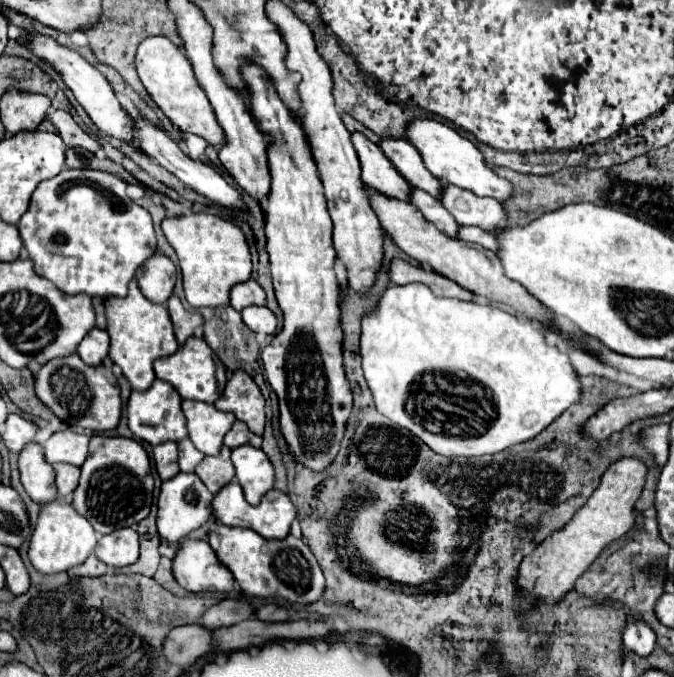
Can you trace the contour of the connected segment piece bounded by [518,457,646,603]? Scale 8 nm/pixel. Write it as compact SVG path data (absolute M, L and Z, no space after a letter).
M618 459L602 475L598 489L590 499L574 513L574 517L558 531L550 533L542 543L534 545L534 551L522 559L518 587L528 597L538 597L548 603L558 601L564 591L570 591L580 575L596 561L600 551L614 539L626 535L634 523L634 503L644 487L646 467L638 459Z

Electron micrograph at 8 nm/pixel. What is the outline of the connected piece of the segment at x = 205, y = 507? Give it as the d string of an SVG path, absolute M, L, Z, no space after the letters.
M178 473L176 477L162 483L158 495L158 533L168 543L180 543L188 533L202 527L212 515L214 495L194 473Z

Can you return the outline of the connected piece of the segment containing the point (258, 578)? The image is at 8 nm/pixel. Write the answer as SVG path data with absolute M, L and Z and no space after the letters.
M216 525L216 529L212 529L208 535L208 543L212 545L220 561L232 571L236 583L246 595L264 599L278 597L296 605L312 605L324 595L326 579L322 575L322 569L308 545L294 535L278 541L268 541L256 535L256 531Z

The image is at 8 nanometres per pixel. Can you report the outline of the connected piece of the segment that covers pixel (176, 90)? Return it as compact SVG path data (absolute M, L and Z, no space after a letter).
M158 35L148 37L140 43L136 53L136 69L142 85L150 93L152 101L164 111L164 115L182 131L190 131L194 135L204 137L210 145L222 145L224 133L222 127L218 127L218 121L214 117L212 105L208 103L204 91L200 91L200 85L194 77L192 65L182 53L180 47L176 47L170 39Z

